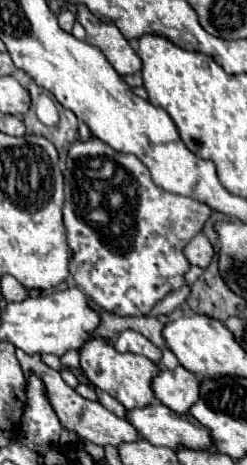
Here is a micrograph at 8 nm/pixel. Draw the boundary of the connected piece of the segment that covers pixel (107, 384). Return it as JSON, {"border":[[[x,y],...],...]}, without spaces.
{"border":[[[95,336],[91,340],[85,342],[85,346],[79,350],[81,356],[81,368],[85,372],[85,376],[101,390],[105,390],[109,396],[113,396],[115,400],[119,400],[127,410],[135,410],[135,408],[145,408],[149,404],[153,404],[155,392],[153,392],[153,378],[161,372],[159,364],[139,356],[139,354],[119,354],[113,346],[109,346],[103,338]]]}

